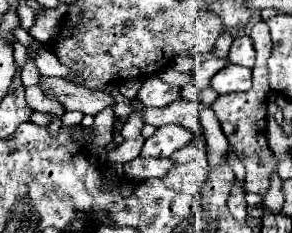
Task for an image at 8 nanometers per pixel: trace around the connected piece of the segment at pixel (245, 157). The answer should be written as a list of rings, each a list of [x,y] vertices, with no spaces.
[[[264,20],[256,22],[252,26],[252,30],[250,30],[250,38],[252,38],[252,42],[256,46],[256,66],[252,68],[252,88],[246,90],[246,92],[238,92],[238,94],[218,96],[210,108],[214,110],[216,118],[220,120],[222,132],[226,134],[228,142],[234,146],[238,160],[246,168],[244,190],[246,192],[256,192],[256,194],[264,196],[268,192],[270,176],[272,176],[274,164],[276,164],[276,158],[274,158],[274,154],[272,154],[272,150],[268,148],[268,142],[266,142],[266,106],[268,106],[266,96],[270,92],[266,60],[268,60],[270,48],[272,48],[268,24]]]

